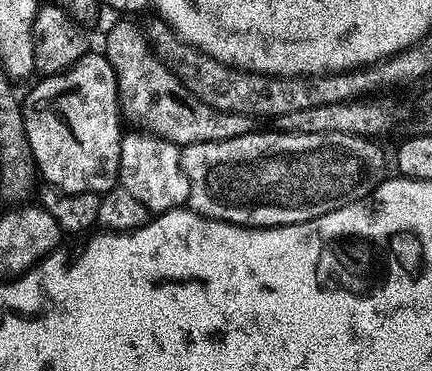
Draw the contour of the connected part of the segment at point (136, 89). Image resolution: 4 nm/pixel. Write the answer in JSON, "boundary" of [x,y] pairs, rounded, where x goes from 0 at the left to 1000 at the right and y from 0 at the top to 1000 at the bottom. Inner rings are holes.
{"boundary":[[[285,54],[248,86],[248,164],[266,191],[275,235],[275,299],[282,321],[315,348],[352,367],[370,367],[417,394],[472,388],[486,377],[528,377],[563,367],[576,350],[574,315],[537,302],[505,302],[465,275],[391,186],[356,148],[331,97]]]}

